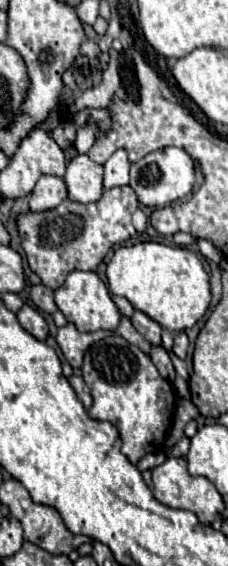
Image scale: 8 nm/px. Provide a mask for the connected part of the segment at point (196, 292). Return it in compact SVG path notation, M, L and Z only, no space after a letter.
M155 241L115 249L107 263L107 287L113 295L125 297L133 309L143 311L161 327L175 333L191 329L211 303L209 275L205 273L201 259L191 249Z

